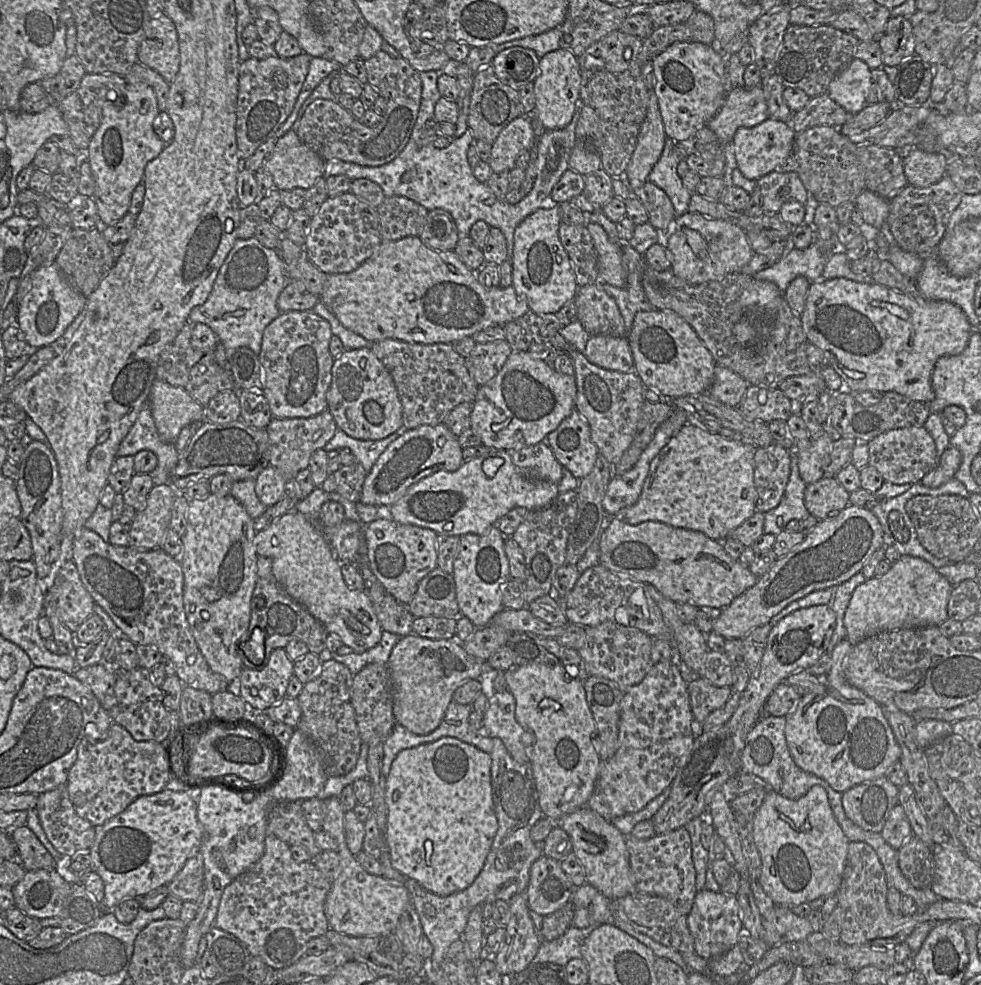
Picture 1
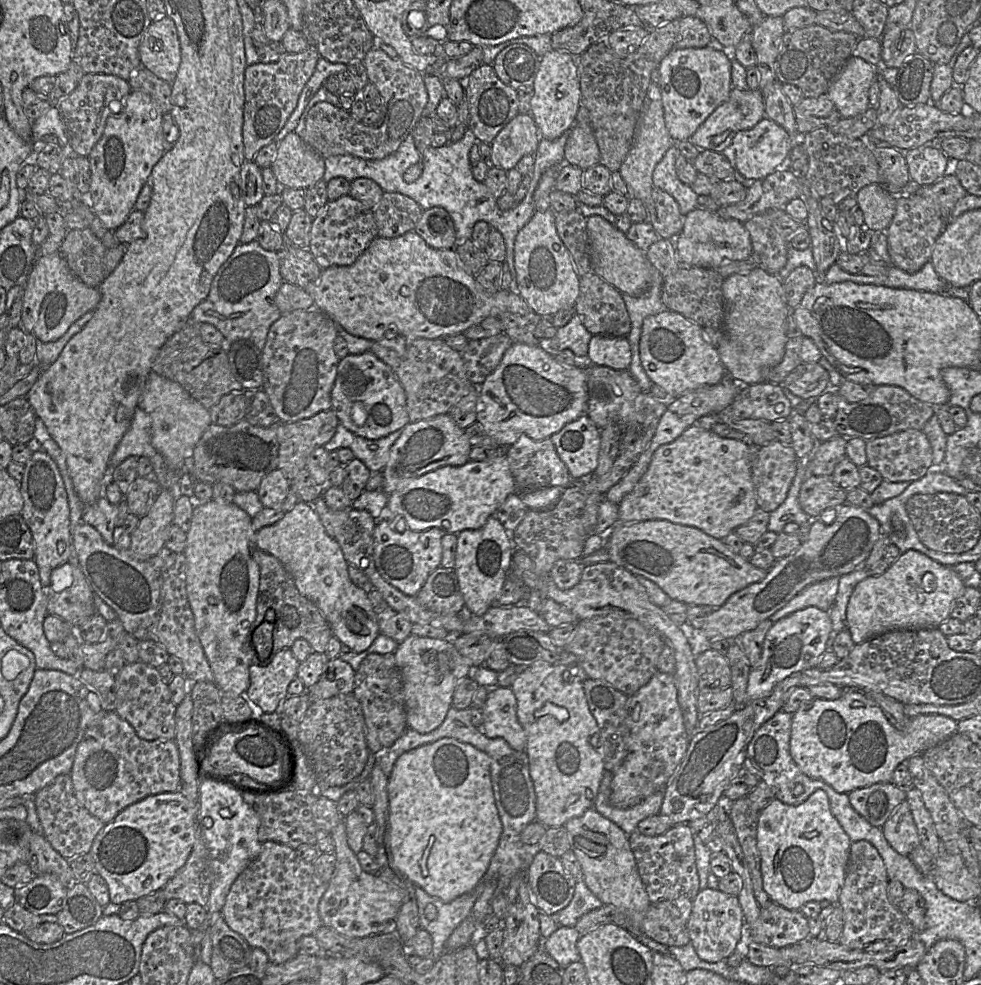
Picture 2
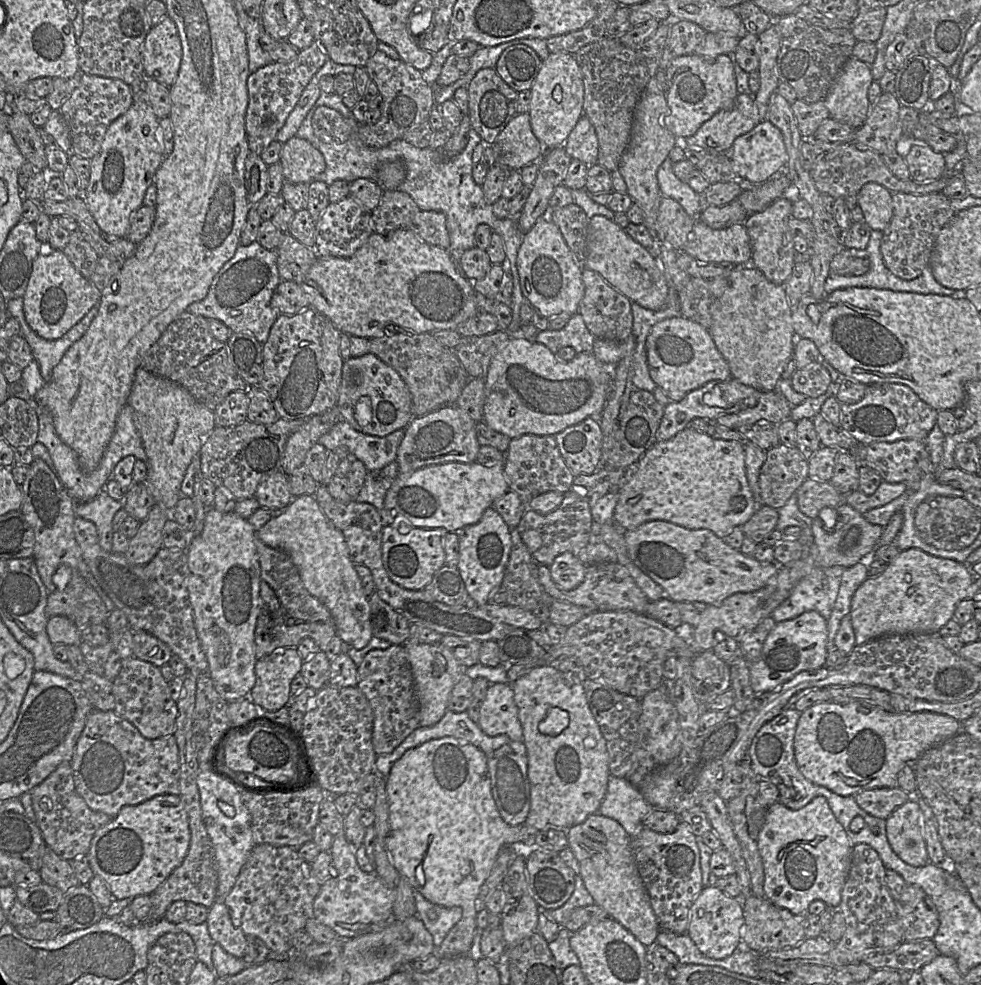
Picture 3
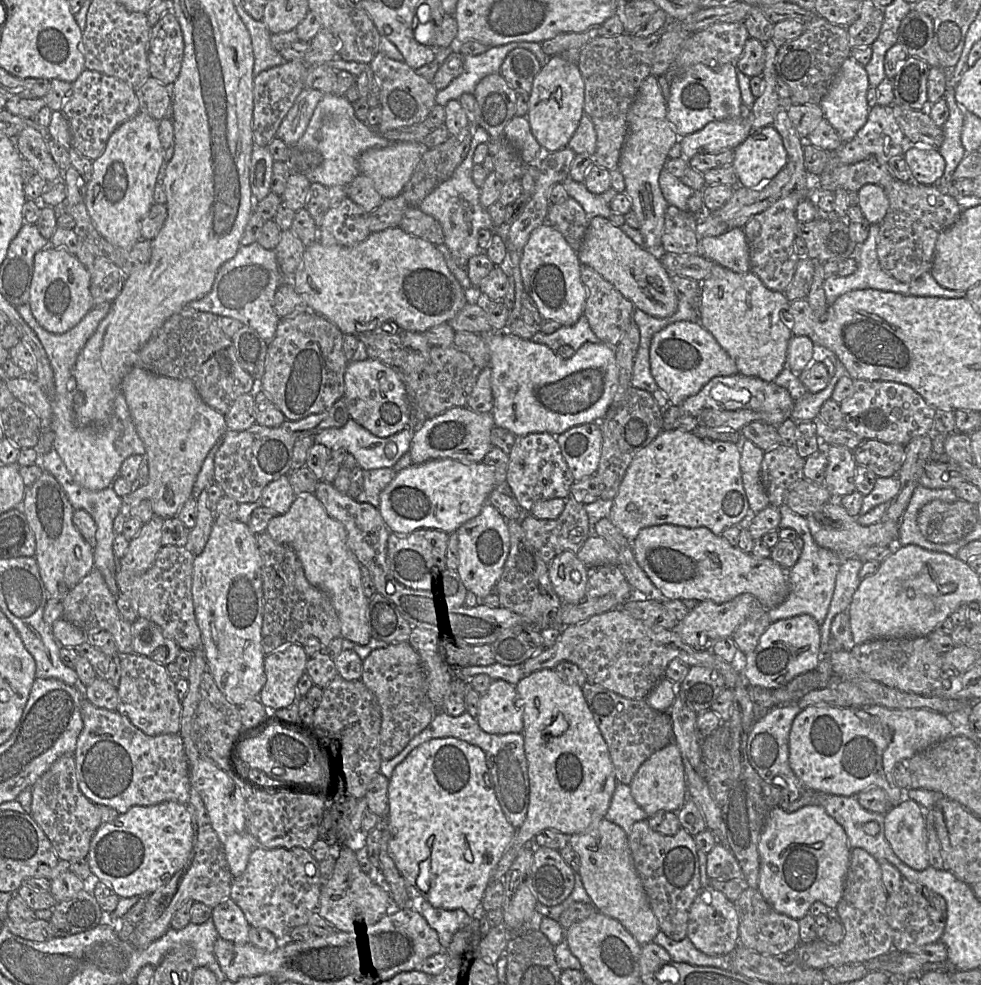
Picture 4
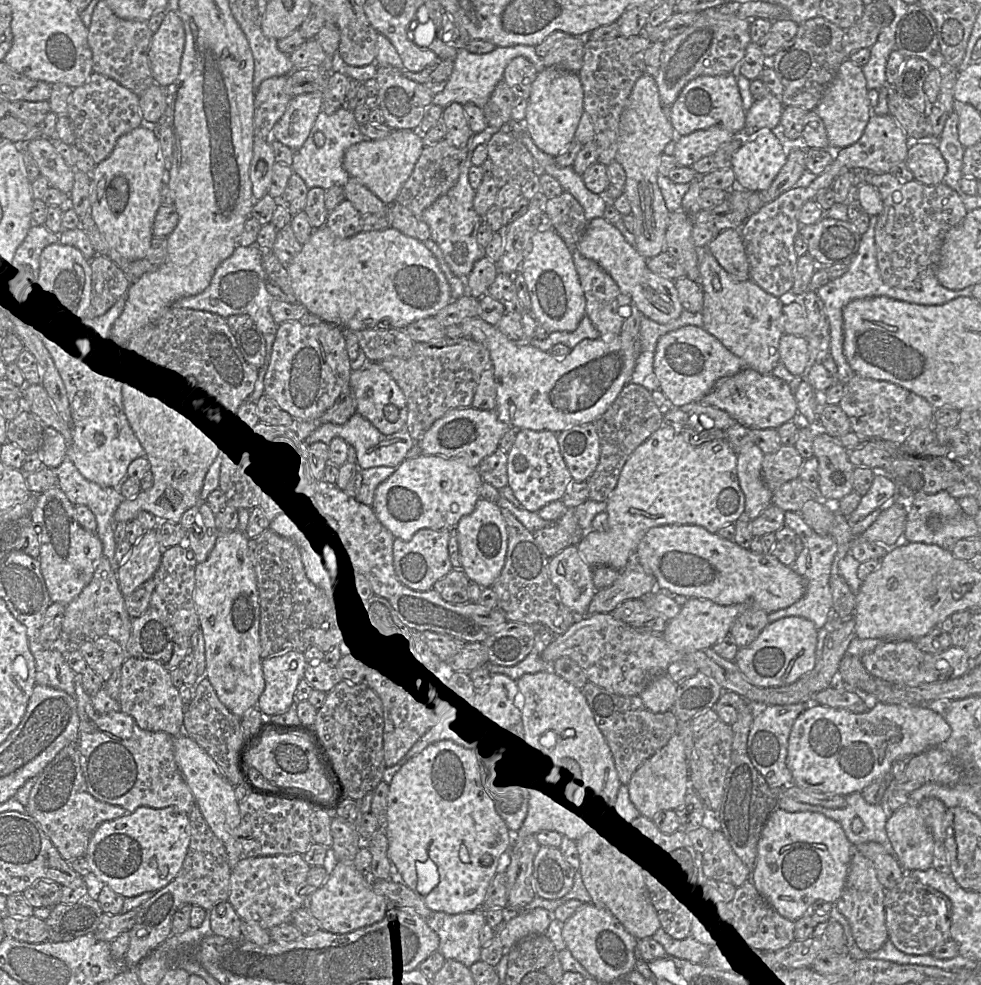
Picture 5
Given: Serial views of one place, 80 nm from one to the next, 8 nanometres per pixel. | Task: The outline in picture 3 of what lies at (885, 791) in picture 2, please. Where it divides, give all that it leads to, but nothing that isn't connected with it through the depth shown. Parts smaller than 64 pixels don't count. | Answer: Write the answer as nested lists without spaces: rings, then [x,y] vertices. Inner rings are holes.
[[[900,787],[875,788],[855,795],[857,804],[868,814],[887,819],[894,810],[910,799],[910,794]]]

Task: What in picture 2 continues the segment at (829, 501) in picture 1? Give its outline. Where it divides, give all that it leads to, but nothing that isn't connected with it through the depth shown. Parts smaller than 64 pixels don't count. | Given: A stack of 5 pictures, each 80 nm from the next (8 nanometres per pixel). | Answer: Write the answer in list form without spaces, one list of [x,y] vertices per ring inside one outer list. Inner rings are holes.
[[[808,475],[799,492],[799,503],[811,519],[820,518],[827,509],[838,509],[846,503],[847,491],[831,476]]]

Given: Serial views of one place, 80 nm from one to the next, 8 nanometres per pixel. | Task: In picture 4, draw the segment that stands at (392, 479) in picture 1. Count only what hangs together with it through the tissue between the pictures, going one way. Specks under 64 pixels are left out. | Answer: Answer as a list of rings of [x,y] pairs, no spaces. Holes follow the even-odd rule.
[[[454,407],[427,420],[413,433],[408,453],[412,464],[418,465],[435,459],[453,459],[466,463],[480,463],[493,447],[491,430],[495,427],[491,412],[476,413],[468,407]]]

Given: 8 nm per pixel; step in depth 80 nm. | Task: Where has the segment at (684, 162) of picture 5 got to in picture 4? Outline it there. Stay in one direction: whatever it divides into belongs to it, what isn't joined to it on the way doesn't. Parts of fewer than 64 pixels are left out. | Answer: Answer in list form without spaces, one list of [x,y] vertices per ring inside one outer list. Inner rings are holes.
[[[741,104],[741,114],[737,118],[712,121],[704,128],[684,136],[679,142],[682,157],[689,161],[697,154],[718,153],[735,149],[752,133],[751,108]]]

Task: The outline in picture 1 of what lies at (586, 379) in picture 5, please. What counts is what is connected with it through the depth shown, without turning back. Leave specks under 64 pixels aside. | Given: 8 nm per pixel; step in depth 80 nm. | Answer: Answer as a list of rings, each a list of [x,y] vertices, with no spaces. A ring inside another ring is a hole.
[[[513,351],[499,373],[480,387],[473,402],[471,429],[481,438],[485,446],[501,450],[517,450],[546,440],[548,434],[576,408],[576,380],[573,375],[556,372],[544,356],[523,351]]]

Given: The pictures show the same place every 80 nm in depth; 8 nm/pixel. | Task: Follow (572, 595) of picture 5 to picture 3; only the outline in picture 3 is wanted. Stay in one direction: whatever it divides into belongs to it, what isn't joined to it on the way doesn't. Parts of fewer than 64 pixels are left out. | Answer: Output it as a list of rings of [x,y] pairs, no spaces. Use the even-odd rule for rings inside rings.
[[[570,552],[557,556],[550,568],[553,582],[561,589],[570,591],[577,588],[585,578],[586,566]]]

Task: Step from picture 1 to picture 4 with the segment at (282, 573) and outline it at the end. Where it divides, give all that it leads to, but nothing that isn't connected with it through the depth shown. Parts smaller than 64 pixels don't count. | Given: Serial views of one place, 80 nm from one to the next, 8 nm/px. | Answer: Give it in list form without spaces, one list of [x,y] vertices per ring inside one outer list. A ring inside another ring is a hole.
[[[314,493],[296,496],[289,510],[274,516],[265,532],[277,543],[291,547],[302,564],[310,585],[325,593],[340,620],[341,637],[366,646],[371,638],[368,625],[369,601],[364,595],[360,564],[347,546],[346,530],[331,518]]]

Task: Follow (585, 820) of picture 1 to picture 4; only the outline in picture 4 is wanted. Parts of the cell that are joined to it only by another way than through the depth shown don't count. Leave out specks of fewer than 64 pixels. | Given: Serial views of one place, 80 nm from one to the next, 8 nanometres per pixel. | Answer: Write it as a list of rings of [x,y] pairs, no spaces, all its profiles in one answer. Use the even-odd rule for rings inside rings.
[[[604,818],[592,829],[571,835],[568,844],[579,856],[578,874],[596,910],[619,921],[641,946],[653,942],[660,931],[658,920],[635,868],[623,828]]]

